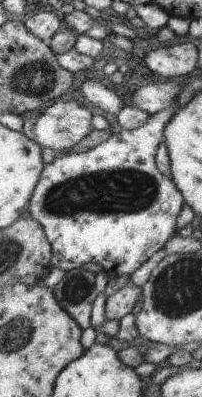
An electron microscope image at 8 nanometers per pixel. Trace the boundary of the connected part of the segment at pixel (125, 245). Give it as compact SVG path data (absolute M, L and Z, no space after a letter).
M171 104L168 108L164 108L158 113L153 113L140 127L112 134L109 139L101 142L93 149L87 150L87 152L57 154L55 161L49 164L44 163L42 173L30 196L25 214L29 217L33 217L42 226L42 231L50 244L50 263L52 266L60 268L65 272L80 267L82 264L87 264L87 262L95 262L95 264L99 264L101 268L104 268L105 273L108 275L130 275L131 272L137 270L149 256L153 256L157 250L161 250L165 241L176 232L175 220L177 220L177 216L179 216L179 212L181 212L181 206L183 206L184 200L182 199L181 193L177 190L177 187L173 184L173 181L159 172L155 165L154 156L157 151L157 144L162 141L162 130L165 123L179 107L177 104Z

